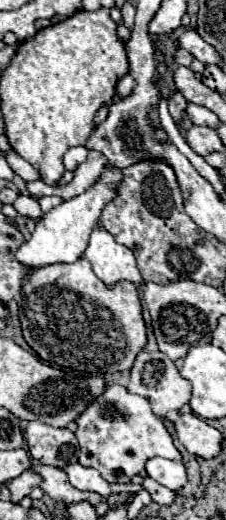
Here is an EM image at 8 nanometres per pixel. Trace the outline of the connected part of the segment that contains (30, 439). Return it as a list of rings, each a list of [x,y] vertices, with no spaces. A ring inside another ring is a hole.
[[[29,421],[23,437],[31,457],[43,465],[65,467],[79,459],[79,443],[69,429],[55,429],[45,423]]]

